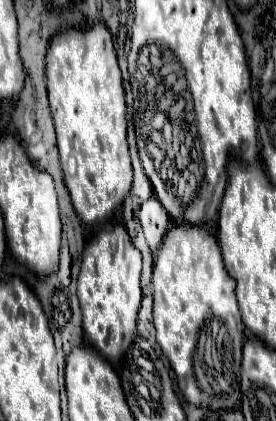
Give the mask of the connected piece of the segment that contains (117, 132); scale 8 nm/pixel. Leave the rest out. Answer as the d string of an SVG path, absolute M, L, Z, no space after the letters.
M107 25L71 27L57 33L47 49L47 91L51 113L57 129L57 147L65 185L71 193L73 207L85 225L99 225L117 215L125 195L131 189L133 169L127 145L127 103L119 61L113 47L113 35Z

